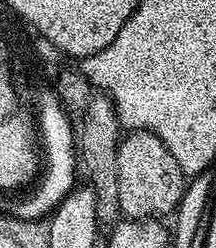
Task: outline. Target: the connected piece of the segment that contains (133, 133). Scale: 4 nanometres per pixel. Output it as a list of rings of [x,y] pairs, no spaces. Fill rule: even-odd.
[[[130,130],[118,141],[116,183],[120,185],[121,215],[131,220],[149,220],[169,217],[177,209],[188,180],[155,132]]]

